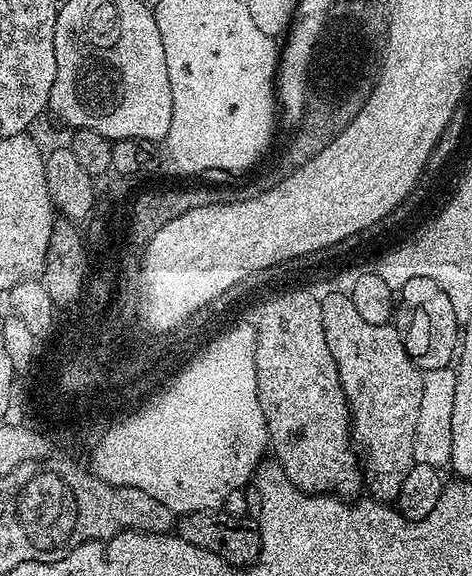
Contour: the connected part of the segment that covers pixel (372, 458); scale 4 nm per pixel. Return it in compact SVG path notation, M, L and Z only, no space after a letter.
M332 292L321 299L322 330L326 334L326 346L334 354L338 366L338 378L346 394L348 409L352 415L352 434L362 453L362 471L366 492L380 502L392 502L406 482L406 474L416 465L414 458L414 429L418 427L418 410L422 410L422 382L425 373L406 354L406 346L400 331L392 324L375 324L364 321L354 307L351 295Z

